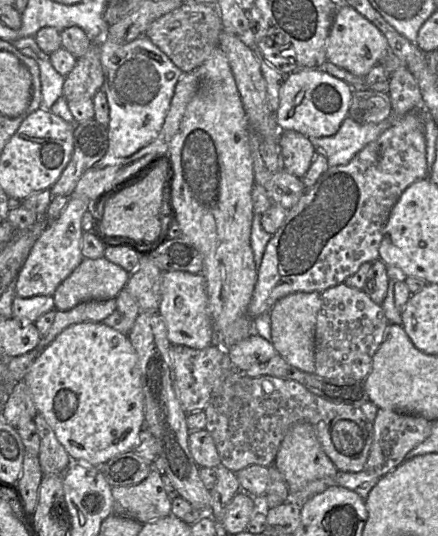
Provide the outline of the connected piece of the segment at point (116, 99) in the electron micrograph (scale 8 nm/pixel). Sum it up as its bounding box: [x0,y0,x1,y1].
[95,36,182,169]

